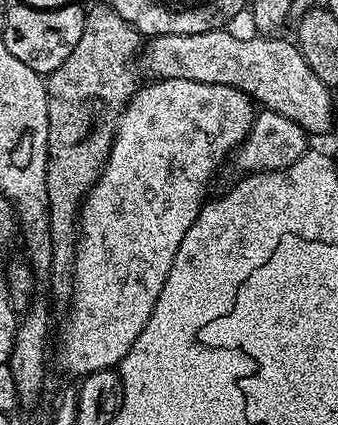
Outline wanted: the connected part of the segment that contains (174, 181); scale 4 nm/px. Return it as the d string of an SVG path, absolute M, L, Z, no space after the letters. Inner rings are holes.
M161 78L148 81L146 84L136 89L135 95L123 109L123 115L119 118L119 127L115 130L115 139L111 145L111 155L107 157L101 176L84 198L79 212L73 285L69 290L71 311L68 312L67 319L63 322L63 331L59 334L59 358L69 373L79 374L78 376L118 367L129 352L129 348L133 348L133 340L141 336L141 328L145 328L157 304L157 296L161 296L161 288L169 276L169 268L173 268L173 256L177 256L177 248L181 248L181 240L185 240L185 232L189 232L193 220L197 220L200 210L208 201L207 189L210 188L219 165L226 160L227 153L229 158L232 152L238 151L239 145L247 139L247 133L251 131L251 126L255 122L256 103L237 88L229 88L225 84L197 84L197 80L177 80L176 78Z

